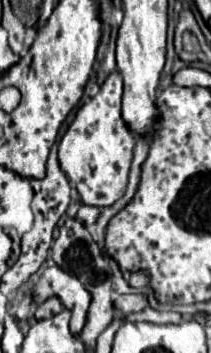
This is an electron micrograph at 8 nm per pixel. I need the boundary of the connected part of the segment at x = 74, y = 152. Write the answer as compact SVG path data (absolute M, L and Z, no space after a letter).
M113 72L101 86L101 92L79 108L73 124L59 144L61 170L71 182L75 182L81 202L87 206L113 206L127 190L135 136L133 132L129 132L127 124L121 118L121 94L121 76L119 72Z

